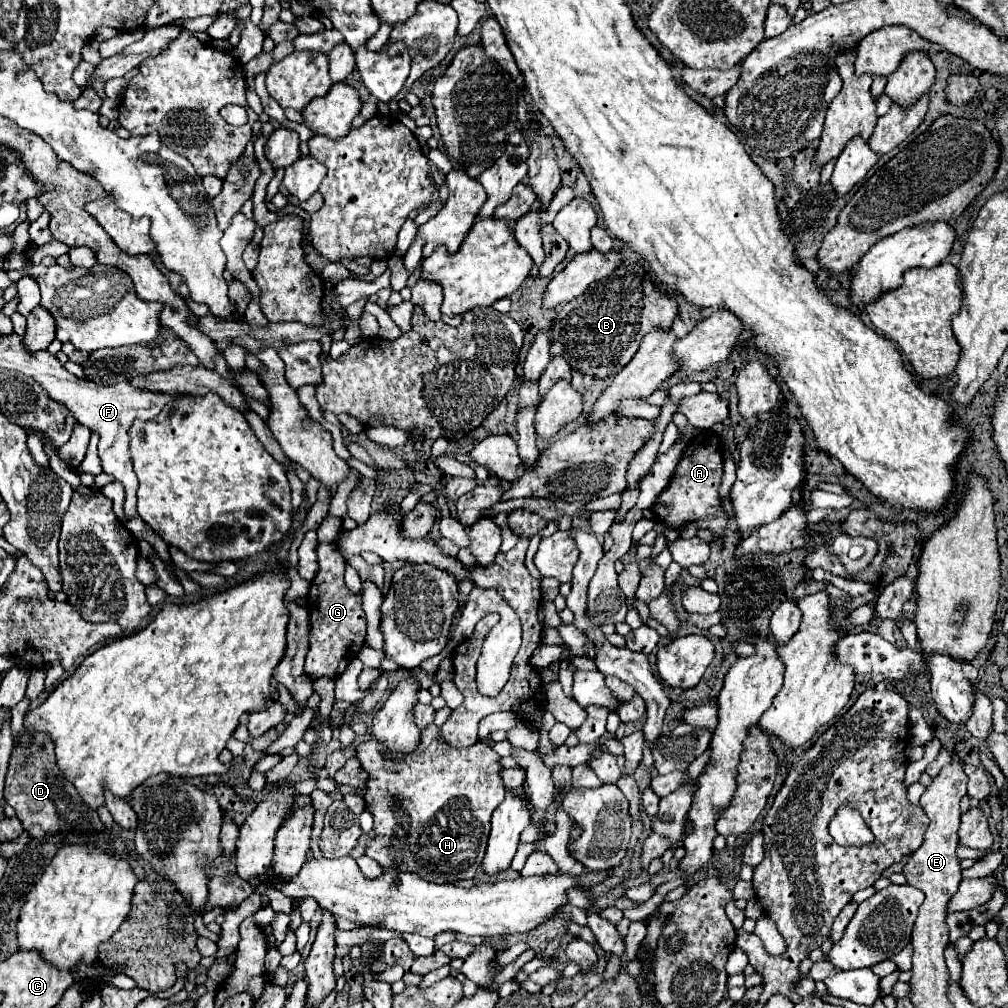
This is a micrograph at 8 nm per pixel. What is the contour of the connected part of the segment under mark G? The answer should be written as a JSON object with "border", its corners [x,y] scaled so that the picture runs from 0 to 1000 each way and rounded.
{"border":[[[316,539],[314,541],[314,559],[316,566],[309,578],[305,590],[305,604],[309,610],[309,644],[303,656],[303,668],[309,676],[316,672],[332,674],[342,662],[354,652],[356,644],[362,638],[364,616],[362,606],[358,602],[358,588],[348,588],[340,576],[342,555],[334,547],[332,539]]]}

